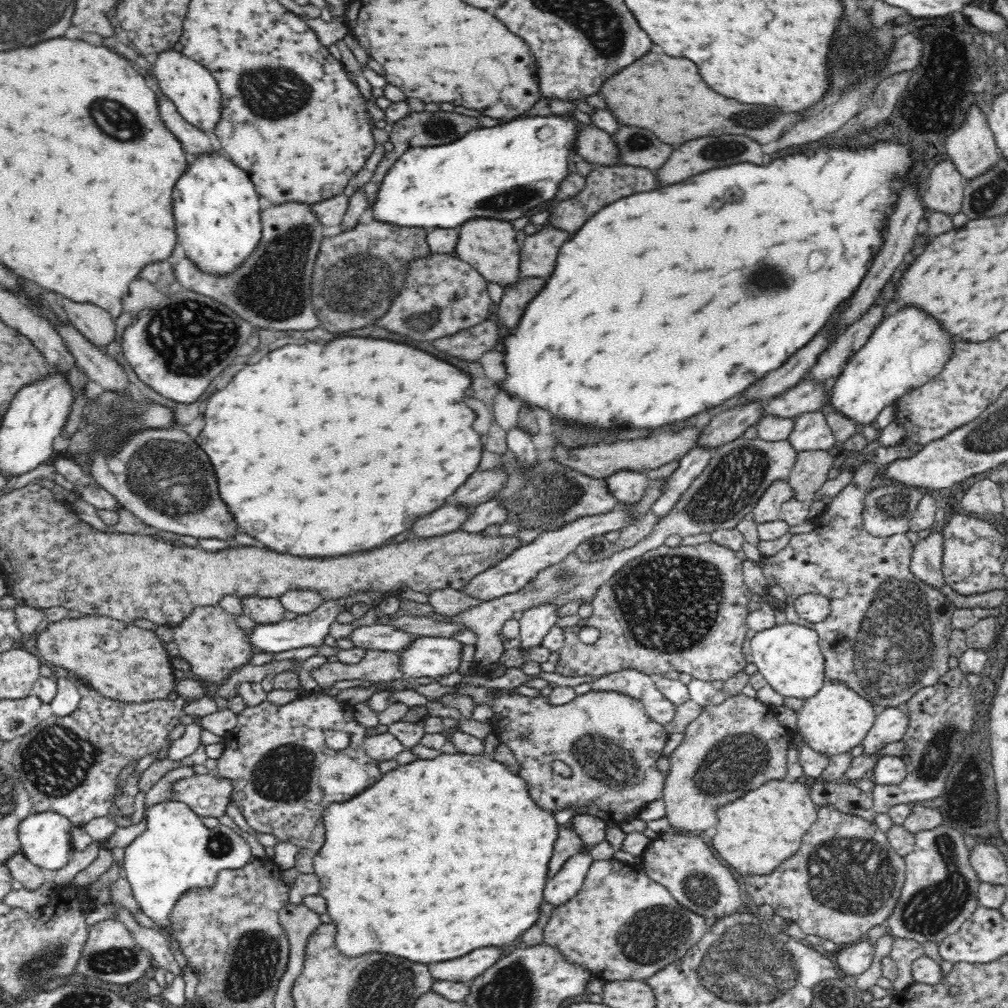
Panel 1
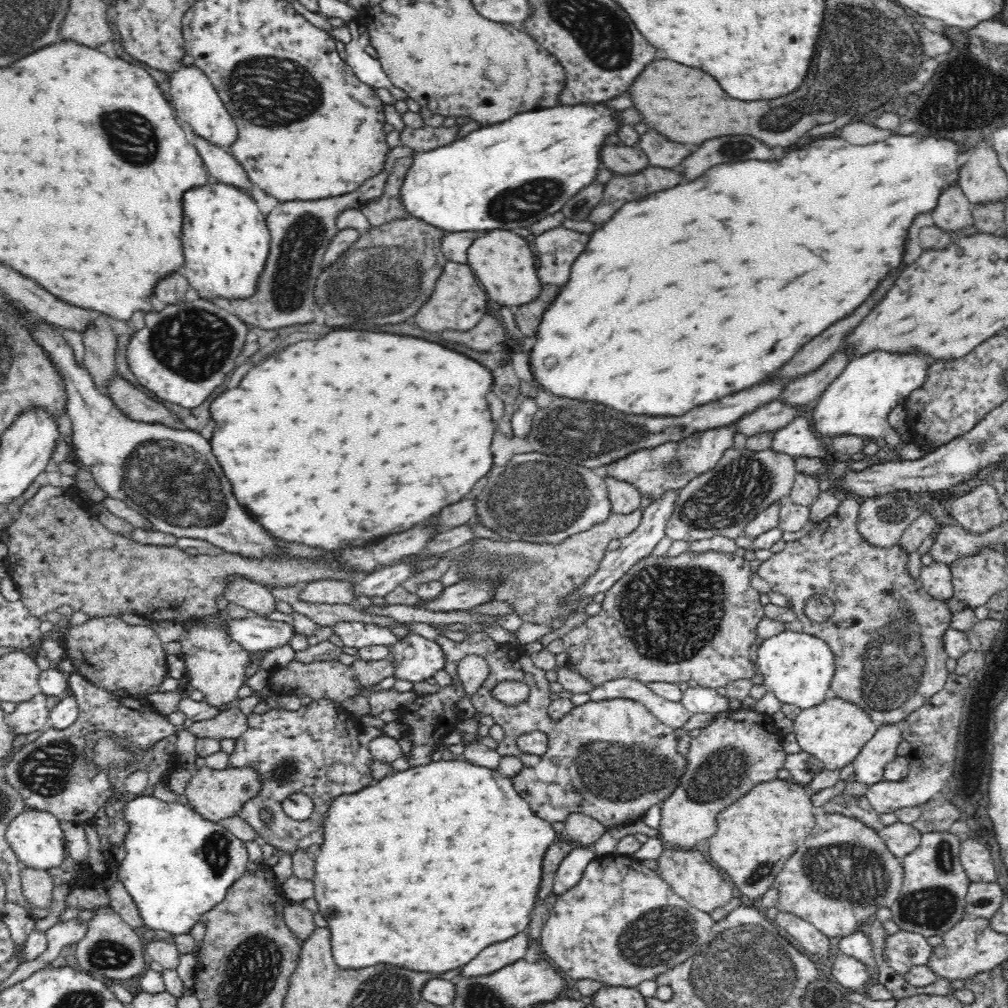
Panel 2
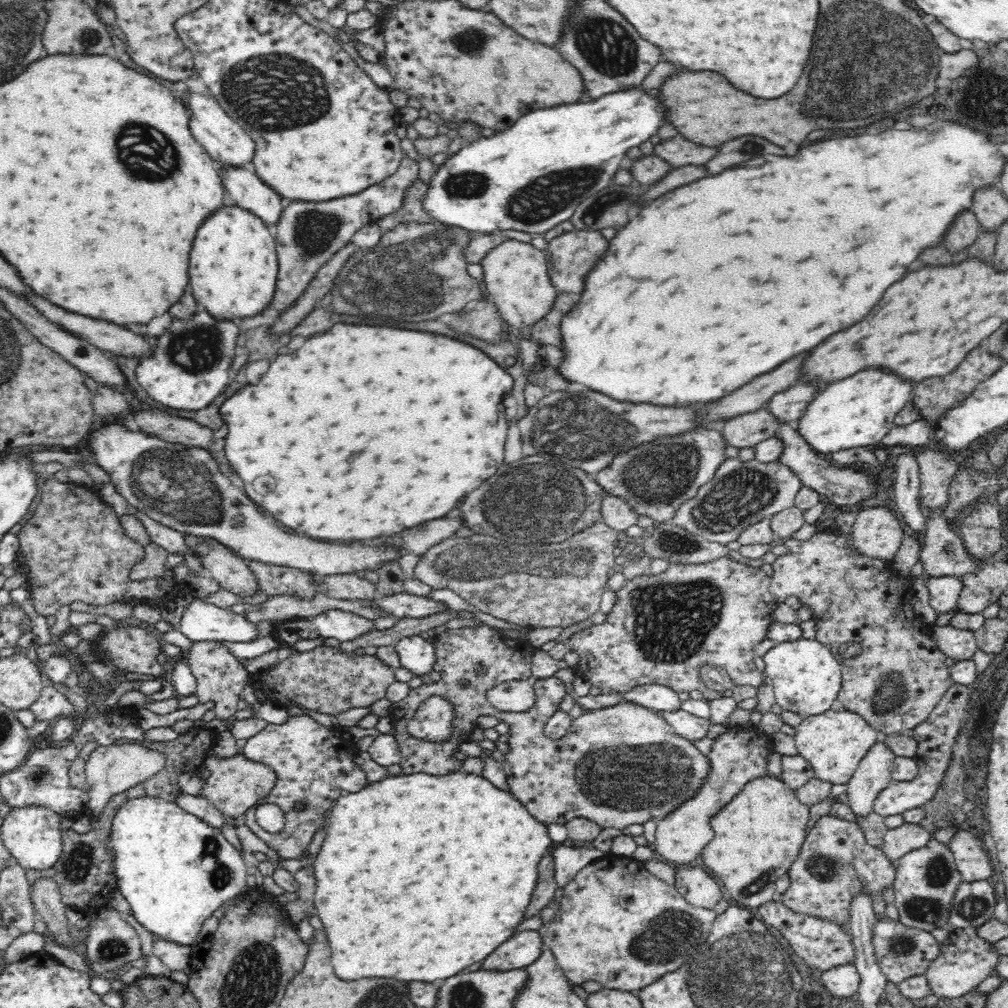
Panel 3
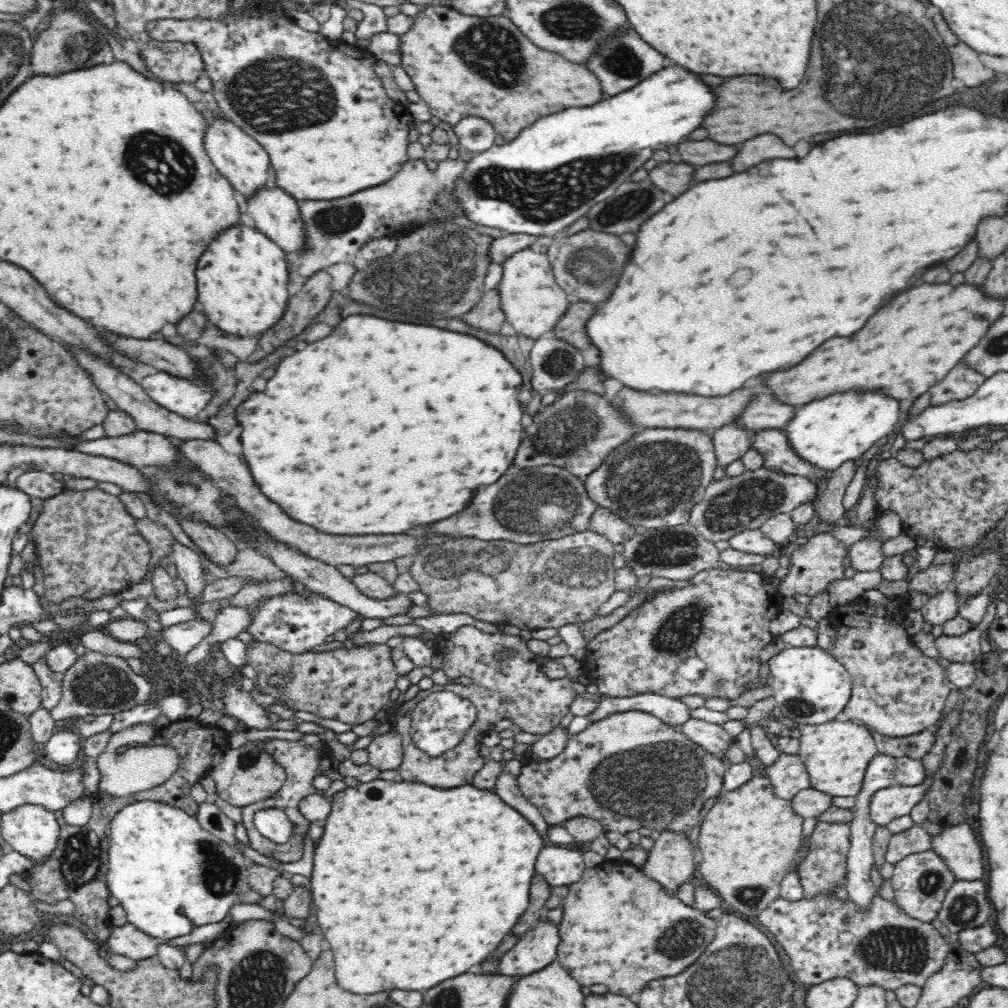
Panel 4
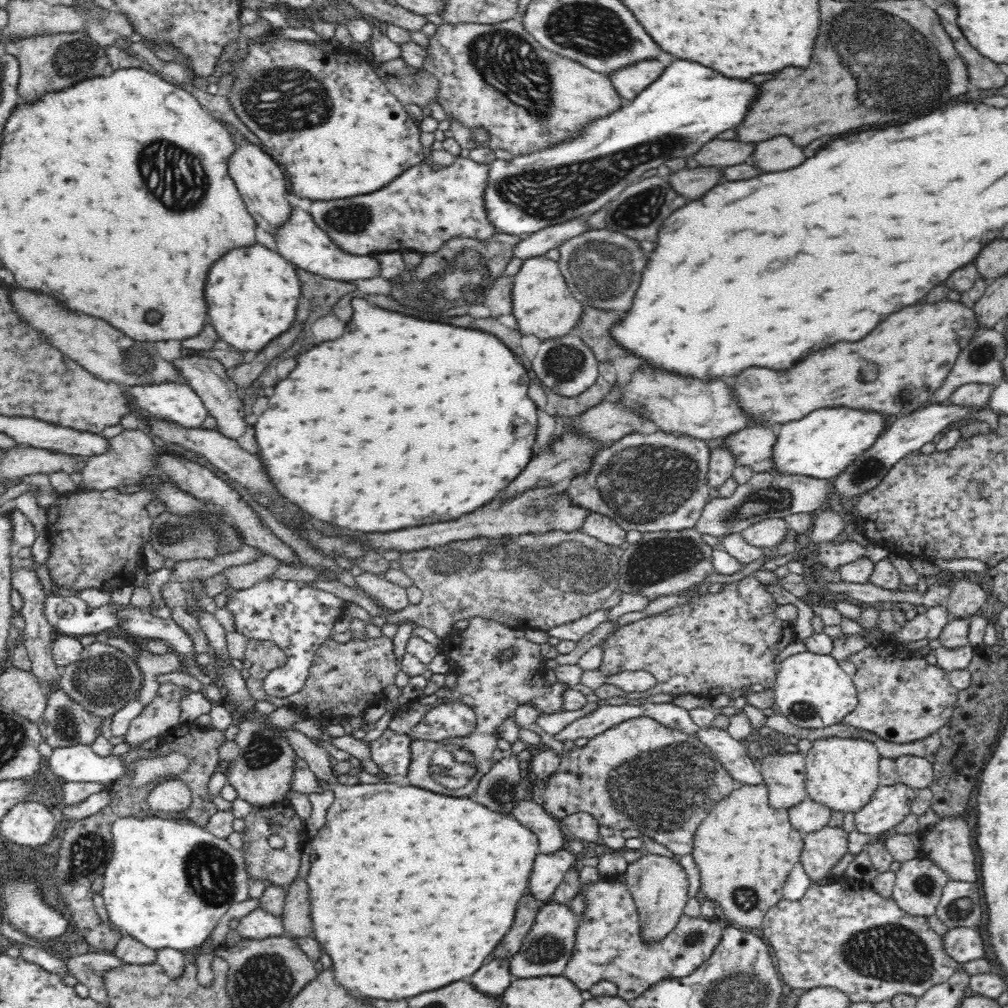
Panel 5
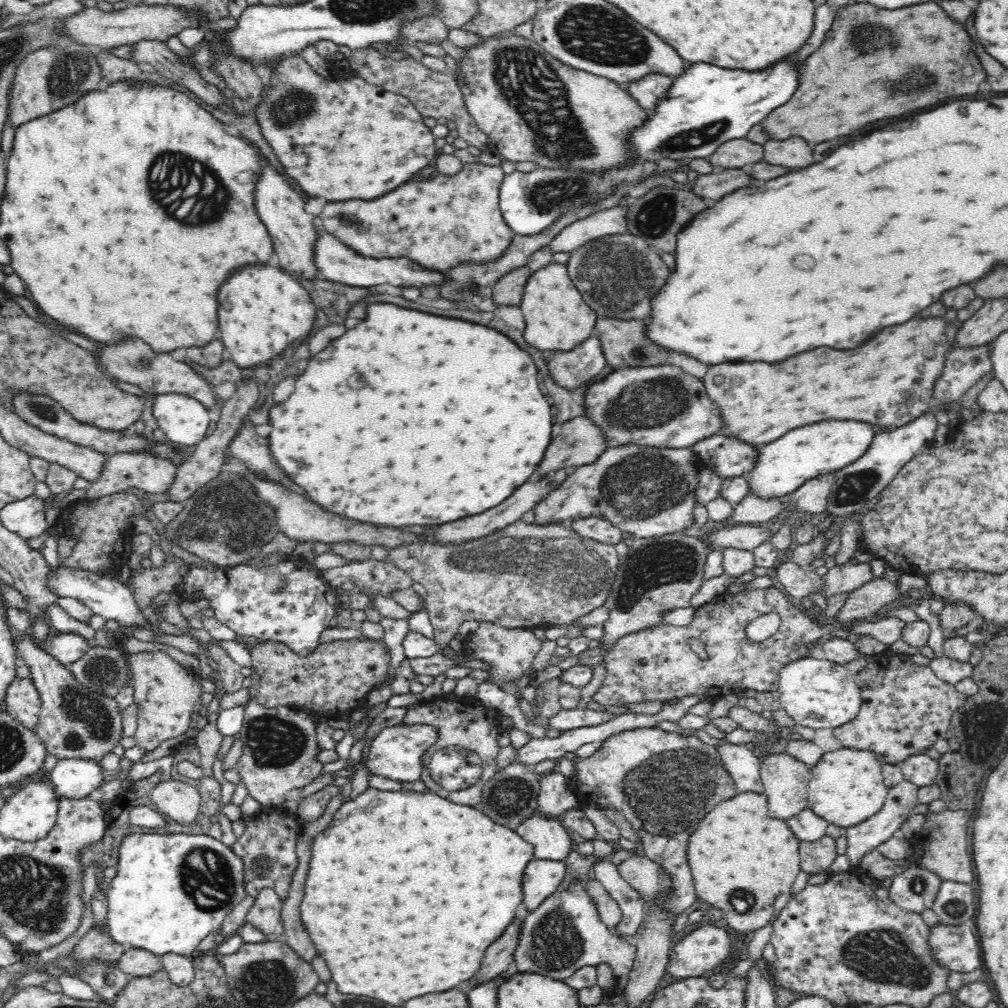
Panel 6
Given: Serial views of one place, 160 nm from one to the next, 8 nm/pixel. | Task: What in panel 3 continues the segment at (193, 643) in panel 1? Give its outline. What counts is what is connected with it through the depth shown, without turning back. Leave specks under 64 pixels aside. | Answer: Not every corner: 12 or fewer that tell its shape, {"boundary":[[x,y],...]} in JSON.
{"boundary":[[218,641],[195,642],[187,661],[198,704],[215,718],[238,710],[246,662]]}

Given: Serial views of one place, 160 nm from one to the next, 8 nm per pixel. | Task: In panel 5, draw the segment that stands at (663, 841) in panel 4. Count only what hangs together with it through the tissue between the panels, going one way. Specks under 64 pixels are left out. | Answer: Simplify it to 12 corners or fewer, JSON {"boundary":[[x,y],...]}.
{"boundary":[[656,854],[622,874],[646,945],[666,940],[684,915],[688,877]]}

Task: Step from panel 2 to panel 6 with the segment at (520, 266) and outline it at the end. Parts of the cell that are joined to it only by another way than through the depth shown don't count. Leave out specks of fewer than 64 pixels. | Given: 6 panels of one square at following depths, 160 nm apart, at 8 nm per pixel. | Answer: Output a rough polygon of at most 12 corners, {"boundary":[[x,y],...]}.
{"boundary":[[566,265],[532,273],[524,339],[572,351],[596,332]]}

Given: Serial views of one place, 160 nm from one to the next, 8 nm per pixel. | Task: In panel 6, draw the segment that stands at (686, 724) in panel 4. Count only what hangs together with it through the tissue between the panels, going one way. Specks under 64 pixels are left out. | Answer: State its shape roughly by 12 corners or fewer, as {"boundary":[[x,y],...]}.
{"boundary":[[743,744],[717,749],[735,793],[765,794],[760,760]]}

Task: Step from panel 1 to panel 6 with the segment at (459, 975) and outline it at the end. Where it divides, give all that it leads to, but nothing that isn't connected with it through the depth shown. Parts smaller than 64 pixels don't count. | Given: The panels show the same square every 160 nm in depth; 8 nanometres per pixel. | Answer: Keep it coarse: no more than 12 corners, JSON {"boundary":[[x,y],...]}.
{"boundary":[[578,878],[529,911],[514,960],[562,981],[637,955],[602,923]]}

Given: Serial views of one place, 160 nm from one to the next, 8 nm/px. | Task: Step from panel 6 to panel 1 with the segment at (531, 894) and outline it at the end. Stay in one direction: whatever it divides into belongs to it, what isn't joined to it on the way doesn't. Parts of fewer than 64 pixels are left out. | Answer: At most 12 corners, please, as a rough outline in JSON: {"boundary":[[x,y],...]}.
{"boundary":[[588,849],[548,878],[544,900],[560,906],[582,889],[593,862]]}

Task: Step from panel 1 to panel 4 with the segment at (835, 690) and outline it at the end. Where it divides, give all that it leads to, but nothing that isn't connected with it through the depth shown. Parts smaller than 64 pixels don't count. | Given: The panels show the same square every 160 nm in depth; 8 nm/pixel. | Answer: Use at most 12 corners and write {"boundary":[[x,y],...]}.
{"boundary":[[798,724],[810,788],[835,796],[862,792],[879,754],[865,725]]}

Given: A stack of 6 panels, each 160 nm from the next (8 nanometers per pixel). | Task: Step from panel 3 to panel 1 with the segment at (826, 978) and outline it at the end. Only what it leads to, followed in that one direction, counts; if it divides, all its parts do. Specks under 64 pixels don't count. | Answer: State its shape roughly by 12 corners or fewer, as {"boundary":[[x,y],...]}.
{"boundary":[[862,936],[839,950],[841,976],[861,975],[873,963],[872,946]]}

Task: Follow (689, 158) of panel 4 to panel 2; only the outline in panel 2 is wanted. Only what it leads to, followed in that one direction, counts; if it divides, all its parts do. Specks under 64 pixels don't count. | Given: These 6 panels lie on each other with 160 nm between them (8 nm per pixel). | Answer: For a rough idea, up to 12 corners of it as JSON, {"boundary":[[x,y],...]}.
{"boundary":[[648,130],[638,147],[652,167],[672,169],[694,152]]}

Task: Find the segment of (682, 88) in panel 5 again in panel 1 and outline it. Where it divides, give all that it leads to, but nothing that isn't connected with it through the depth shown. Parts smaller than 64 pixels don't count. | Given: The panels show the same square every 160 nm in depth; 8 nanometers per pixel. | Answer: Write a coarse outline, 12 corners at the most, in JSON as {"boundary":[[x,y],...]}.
{"boundary":[[572,113],[409,148],[378,221],[513,222],[575,170]]}

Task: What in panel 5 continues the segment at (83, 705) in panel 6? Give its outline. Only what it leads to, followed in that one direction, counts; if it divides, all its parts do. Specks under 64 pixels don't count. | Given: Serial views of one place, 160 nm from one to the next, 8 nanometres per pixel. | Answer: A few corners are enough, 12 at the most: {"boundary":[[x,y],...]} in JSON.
{"boundary":[[59,684],[45,687],[37,722],[53,750],[91,744],[104,716],[86,710]]}

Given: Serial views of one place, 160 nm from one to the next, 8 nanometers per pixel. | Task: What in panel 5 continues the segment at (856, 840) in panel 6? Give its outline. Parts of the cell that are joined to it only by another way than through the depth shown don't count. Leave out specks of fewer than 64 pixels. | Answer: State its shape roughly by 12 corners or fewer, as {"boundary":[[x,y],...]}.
{"boundary":[[881,785],[855,814],[854,830],[876,837],[911,814],[916,790]]}

